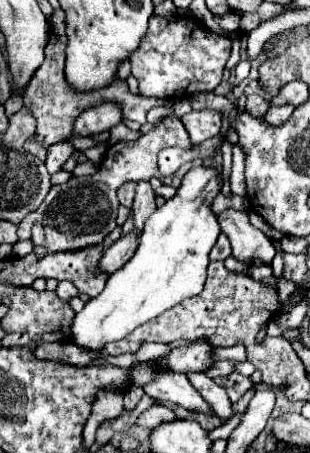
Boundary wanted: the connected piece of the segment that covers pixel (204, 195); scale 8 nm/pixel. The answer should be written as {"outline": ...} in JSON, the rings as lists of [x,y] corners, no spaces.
{"outline":[[[191,168],[183,176],[177,196],[167,200],[145,220],[139,248],[133,258],[119,268],[119,272],[111,274],[105,290],[75,314],[71,322],[73,344],[87,350],[103,350],[105,344],[125,338],[137,326],[157,318],[165,310],[203,290],[209,252],[221,232],[217,216],[209,210],[219,190],[221,186],[213,168]]]}

